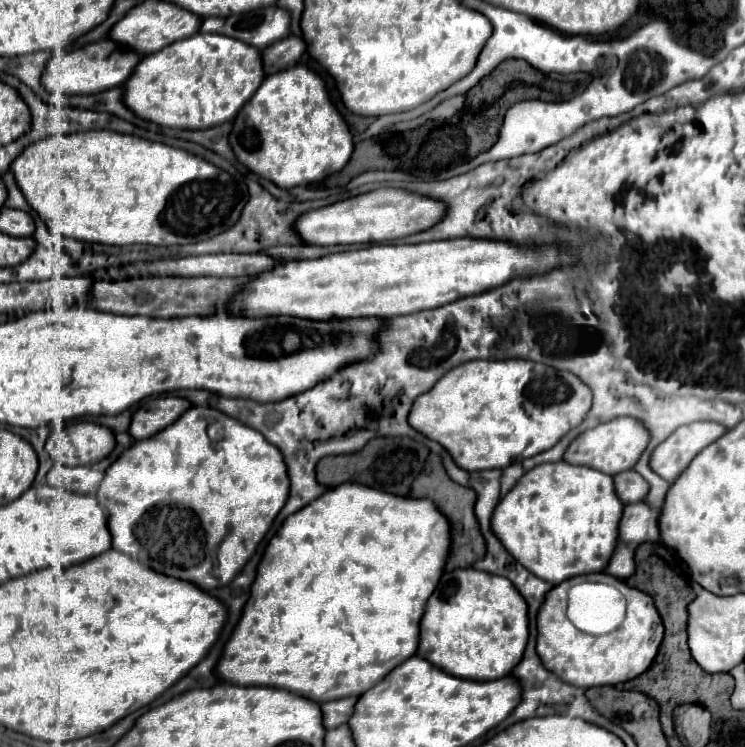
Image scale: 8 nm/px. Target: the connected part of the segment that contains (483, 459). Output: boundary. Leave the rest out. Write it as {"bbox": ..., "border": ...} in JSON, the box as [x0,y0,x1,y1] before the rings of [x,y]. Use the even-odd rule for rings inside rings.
{"bbox":[408,360,592,470],"border":[[[472,360],[448,370],[426,394],[416,398],[408,414],[408,424],[422,436],[442,444],[454,462],[468,470],[506,468],[514,462],[550,450],[566,432],[584,420],[592,406],[592,392],[574,374],[548,368],[530,360]]]}

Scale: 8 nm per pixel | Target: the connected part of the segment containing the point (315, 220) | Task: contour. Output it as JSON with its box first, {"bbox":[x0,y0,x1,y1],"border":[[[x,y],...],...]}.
{"bbox":[296,188,446,246],"border":[[[378,188],[358,194],[324,208],[304,212],[296,222],[296,234],[310,246],[338,246],[338,244],[384,244],[406,238],[410,234],[432,228],[444,218],[446,206],[442,202],[412,194],[400,188]]]}

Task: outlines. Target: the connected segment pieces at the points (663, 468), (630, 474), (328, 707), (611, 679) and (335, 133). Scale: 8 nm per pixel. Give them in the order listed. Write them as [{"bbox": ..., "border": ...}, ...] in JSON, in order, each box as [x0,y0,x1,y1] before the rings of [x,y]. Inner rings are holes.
[{"bbox":[650,422,726,482],"border":[[[692,422],[676,428],[650,456],[650,468],[664,478],[666,482],[674,482],[684,468],[692,462],[692,458],[718,440],[726,432],[724,426],[716,422]]]},{"bbox":[614,470,648,504],"border":[[[626,470],[614,476],[614,488],[622,504],[640,502],[648,494],[648,482],[634,470]]]},{"bbox":[320,698,358,730],"border":[[[342,698],[342,700],[332,700],[332,702],[324,702],[320,704],[322,710],[322,724],[326,730],[332,730],[336,726],[342,726],[348,722],[348,718],[352,716],[354,704],[358,698]]]},{"bbox":[536,572,664,688],"border":[[[606,572],[574,576],[574,578],[560,582],[558,586],[554,586],[546,594],[544,604],[538,610],[536,626],[538,626],[536,652],[538,652],[540,660],[544,662],[544,668],[552,670],[562,682],[568,682],[578,688],[592,688],[592,686],[606,686],[606,684],[614,686],[614,684],[628,682],[628,680],[644,674],[650,668],[652,660],[656,658],[658,646],[664,636],[664,626],[656,614],[656,608],[652,606],[652,598],[648,598],[648,594],[644,594],[636,588],[626,586],[622,580],[618,580]],[[588,580],[612,584],[614,588],[618,588],[626,596],[628,610],[626,610],[626,618],[618,630],[604,634],[604,636],[590,636],[586,632],[580,632],[566,618],[568,590],[574,584],[588,582]]]},{"bbox":[228,66,354,188],"border":[[[294,66],[280,74],[266,76],[256,94],[248,100],[248,104],[244,104],[240,114],[234,118],[228,142],[240,164],[244,164],[254,174],[274,182],[280,188],[314,184],[334,172],[340,172],[354,150],[352,134],[338,110],[334,108],[334,104],[330,102],[322,78],[306,66]]]}]

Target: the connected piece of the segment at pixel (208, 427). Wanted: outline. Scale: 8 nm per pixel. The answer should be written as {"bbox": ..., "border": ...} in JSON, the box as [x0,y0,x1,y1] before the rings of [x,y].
{"bbox":[96,406,290,592],"border":[[[192,406],[172,426],[166,426],[164,430],[160,430],[160,434],[154,434],[152,438],[138,440],[128,450],[124,450],[112,462],[112,466],[106,470],[104,480],[100,482],[100,486],[96,490],[96,500],[100,502],[100,506],[108,514],[108,530],[112,534],[112,548],[116,548],[118,552],[142,562],[144,566],[148,566],[148,568],[152,568],[160,574],[192,582],[198,588],[210,592],[214,588],[226,586],[244,568],[248,558],[254,554],[258,542],[264,538],[264,534],[272,526],[272,520],[276,518],[276,514],[280,512],[280,508],[288,500],[288,490],[290,490],[290,480],[288,480],[288,474],[286,474],[286,464],[284,464],[282,452],[276,450],[276,446],[272,446],[260,432],[252,430],[250,426],[244,426],[236,418],[230,418],[230,416],[226,416],[226,414],[222,414],[214,408]]]}

